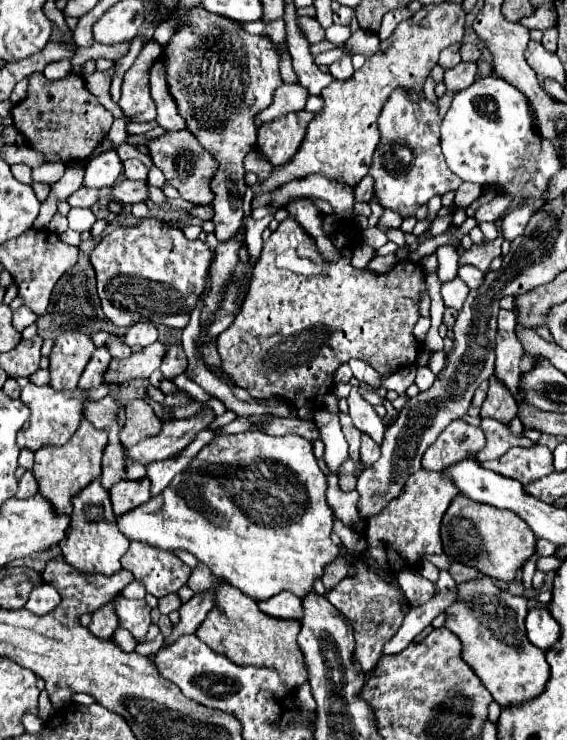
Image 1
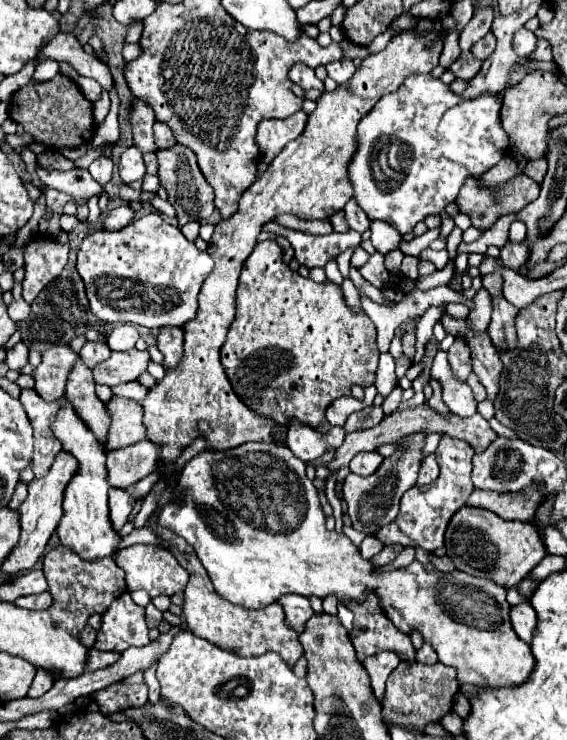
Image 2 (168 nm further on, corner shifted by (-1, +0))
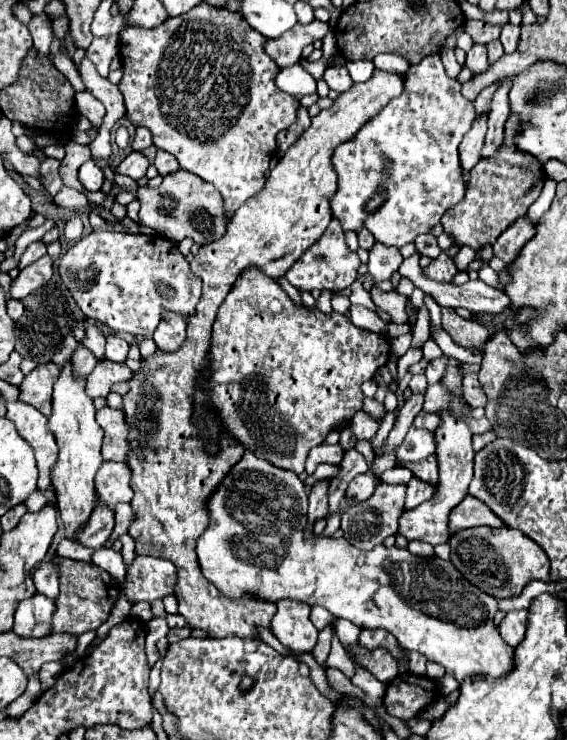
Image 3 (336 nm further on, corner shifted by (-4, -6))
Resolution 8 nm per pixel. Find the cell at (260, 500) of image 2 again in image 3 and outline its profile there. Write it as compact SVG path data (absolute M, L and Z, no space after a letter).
M247 450L243 454L243 458L229 470L229 474L219 482L219 486L215 488L215 492L209 496L205 508L209 512L209 524L205 528L205 532L199 536L197 540L197 556L199 556L199 564L201 564L201 570L203 570L203 576L217 586L217 590L225 596L225 598L233 598L233 600L241 600L241 598L257 598L257 600L263 600L263 602L279 602L279 600L285 600L285 598L291 598L291 600L297 600L297 602L305 602L309 606L313 604L319 604L323 608L327 608L335 618L345 618L349 622L353 622L355 626L359 628L383 628L387 632L391 632L401 648L405 650L415 650L415 652L421 652L427 660L431 662L437 662L441 666L445 666L447 674L451 674L459 684L469 678L469 676L491 676L491 678L503 678L507 676L511 670L513 670L513 654L515 654L515 648L513 646L507 646L507 642L503 642L493 618L495 618L495 612L497 612L497 598L481 592L479 588L475 588L471 582L467 582L459 570L451 564L451 562L445 562L441 558L421 558L421 556L413 556L409 550L401 550L401 548L385 548L385 546L375 546L373 550L359 550L355 546L351 546L345 538L333 538L333 536L315 536L315 534L305 534L305 528L309 524L307 520L307 506L309 506L309 498L307 498L307 492L305 492L305 484L301 482L301 478L291 472L291 470L285 470L285 468L279 468L263 458L257 458L251 450Z

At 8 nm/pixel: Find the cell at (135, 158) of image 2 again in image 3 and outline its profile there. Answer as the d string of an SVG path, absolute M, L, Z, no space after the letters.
M131 152L123 162L119 162L113 170L117 172L117 174L123 174L123 176L129 176L129 178L133 178L133 180L141 180L141 178L145 178L145 172L147 172L147 166L149 166L149 162L147 162L147 158L143 156L143 152Z

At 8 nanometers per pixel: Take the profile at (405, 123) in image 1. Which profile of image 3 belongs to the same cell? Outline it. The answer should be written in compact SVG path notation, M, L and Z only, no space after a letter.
M431 54L431 56L423 58L419 64L411 66L411 68L405 72L405 90L403 90L403 94L401 94L399 98L391 100L375 118L371 118L371 120L357 132L355 138L351 138L349 142L345 142L345 144L341 144L341 146L335 148L333 162L335 162L337 176L339 176L339 186L337 186L335 198L331 200L333 218L341 222L341 228L343 228L343 230L355 230L355 232L357 232L361 226L365 226L365 228L375 236L375 240L379 240L379 242L383 242L383 244L387 244L387 246L397 246L397 248L401 248L401 246L405 246L405 244L409 244L409 242L415 242L415 238L417 238L419 234L431 232L431 228L441 222L443 214L445 214L451 206L455 206L457 202L461 202L461 200L465 198L463 168L459 166L459 150L457 150L457 148L459 148L459 144L461 144L465 132L471 128L471 118L475 118L475 114L477 114L477 112L475 112L473 102L469 102L469 100L465 100L465 98L461 96L461 84L445 74L439 54Z

